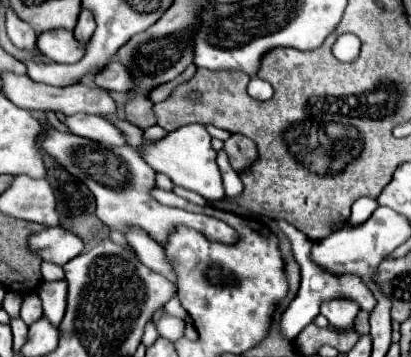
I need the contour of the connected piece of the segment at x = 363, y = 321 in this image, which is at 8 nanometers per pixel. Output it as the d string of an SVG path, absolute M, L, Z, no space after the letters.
M360 310L357 314L357 317L355 318L355 326L354 329L359 334L365 335L369 334L370 331L370 325L369 325L369 315L370 312Z

